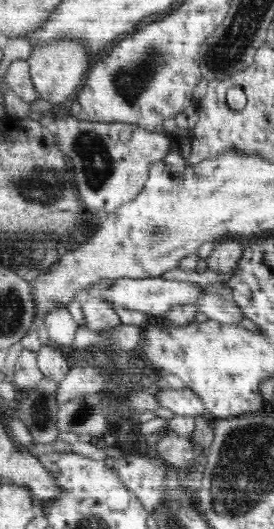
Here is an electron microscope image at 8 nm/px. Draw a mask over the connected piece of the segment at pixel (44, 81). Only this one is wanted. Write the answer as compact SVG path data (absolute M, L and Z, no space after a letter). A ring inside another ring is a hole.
M72 37L49 41L49 43L33 48L27 60L38 97L49 101L54 106L60 103L69 104L76 95L77 87L84 83L85 73L89 69L88 55L89 51L84 49L84 45L74 41Z

